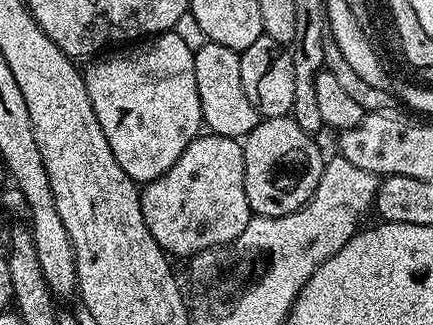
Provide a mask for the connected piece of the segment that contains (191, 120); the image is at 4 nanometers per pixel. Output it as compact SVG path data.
M177 32L159 34L150 37L144 44L122 50L125 50L122 54L102 57L97 60L102 62L84 67L83 77L87 96L91 96L91 108L95 108L99 128L103 128L107 144L111 144L111 152L115 152L119 168L123 168L123 172L127 172L133 182L144 184L163 176L163 172L167 172L167 168L171 168L171 164L175 164L175 160L183 156L187 144L191 144L202 133L199 88L195 88L195 51L187 48Z

